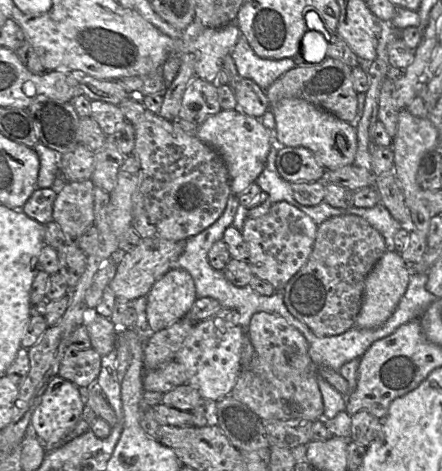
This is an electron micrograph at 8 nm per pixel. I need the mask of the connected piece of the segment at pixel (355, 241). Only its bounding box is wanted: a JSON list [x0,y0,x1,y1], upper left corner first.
[282,215,386,337]

